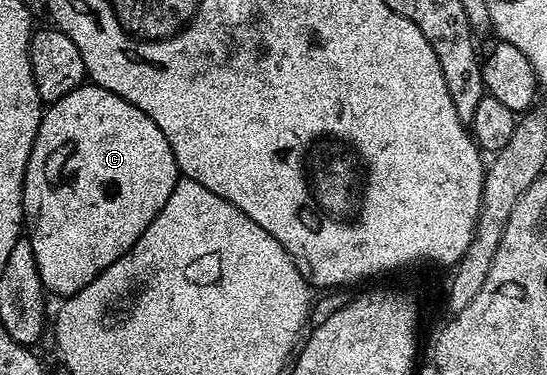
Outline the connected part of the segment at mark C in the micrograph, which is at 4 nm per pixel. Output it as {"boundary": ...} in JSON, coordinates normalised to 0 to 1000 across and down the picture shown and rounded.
{"boundary":[[[152,224],[141,229],[132,245],[124,245],[124,256],[110,256],[110,267],[90,275],[82,285],[77,328],[66,352],[66,373],[59,384],[59,416],[51,427],[51,448],[44,469],[44,544],[40,547],[44,603],[51,616],[59,672],[64,675],[68,725],[82,771],[93,787],[95,781],[106,784],[104,789],[137,784],[146,779],[146,768],[168,757],[168,747],[176,747],[176,736],[183,725],[190,725],[190,715],[212,704],[212,693],[219,693],[219,683],[232,677],[241,661],[241,651],[249,651],[249,640],[256,640],[263,608],[271,608],[271,597],[278,597],[278,587],[285,587],[293,555],[300,555],[300,544],[307,544],[307,523],[314,523],[314,501],[325,485],[327,472],[325,440],[318,424],[314,395],[307,384],[300,352],[293,352],[293,341],[285,341],[285,320],[278,320],[263,299],[256,299],[256,288],[249,288],[249,277],[234,277],[234,267],[212,256],[212,245],[197,245],[197,235],[183,235],[170,224]]]}

